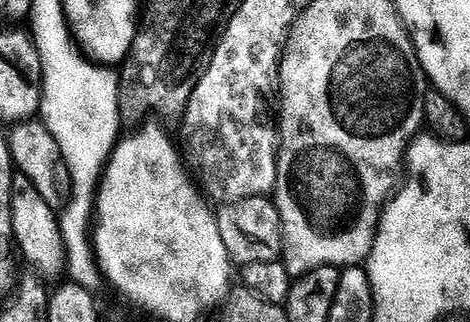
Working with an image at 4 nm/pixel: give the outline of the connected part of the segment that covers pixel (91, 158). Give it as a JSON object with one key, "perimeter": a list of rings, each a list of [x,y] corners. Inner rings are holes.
{"perimeter":[[[62,47],[50,48],[50,52],[44,51],[40,56],[40,70],[42,66],[41,87],[41,123],[56,138],[60,146],[60,154],[70,171],[72,178],[72,190],[70,203],[61,213],[60,221],[63,236],[63,245],[66,247],[67,275],[69,279],[96,294],[102,284],[104,275],[101,265],[97,260],[95,241],[92,239],[92,225],[96,220],[96,205],[98,203],[98,186],[102,183],[106,166],[110,162],[110,154],[119,143],[118,136],[118,84],[120,88],[120,76],[113,67],[99,66],[91,62],[81,51],[73,47],[68,52],[62,52]]]}

